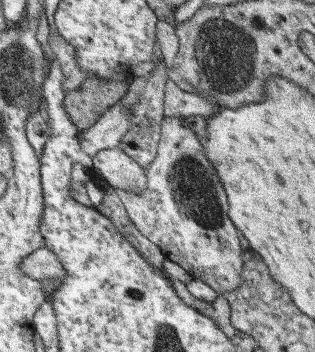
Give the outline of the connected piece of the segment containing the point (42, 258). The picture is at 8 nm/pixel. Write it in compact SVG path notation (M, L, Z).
M47 248L33 252L28 258L25 258L25 262L21 262L19 269L26 276L44 280L45 282L52 278L58 278L63 282L66 277L63 263L59 261L57 254Z

